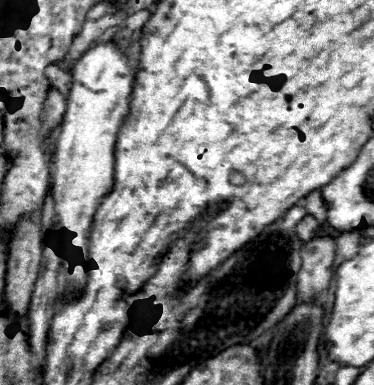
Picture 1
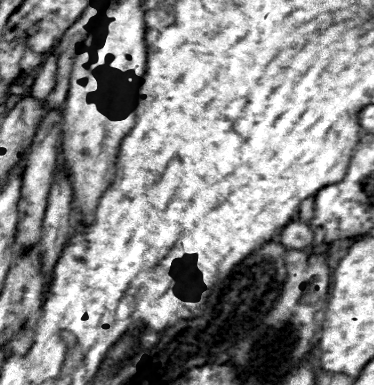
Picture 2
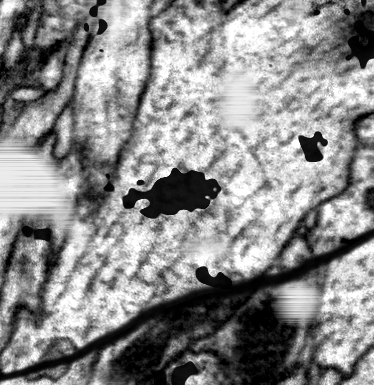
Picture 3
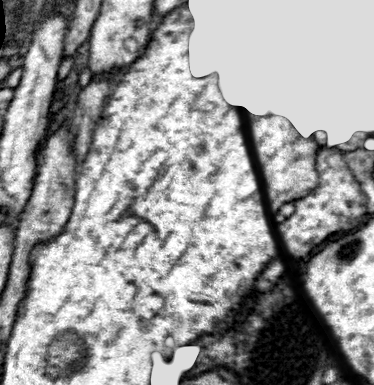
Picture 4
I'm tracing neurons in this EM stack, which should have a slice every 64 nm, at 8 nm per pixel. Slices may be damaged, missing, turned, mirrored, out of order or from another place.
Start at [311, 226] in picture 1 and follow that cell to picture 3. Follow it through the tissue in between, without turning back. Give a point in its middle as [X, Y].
[296, 253]

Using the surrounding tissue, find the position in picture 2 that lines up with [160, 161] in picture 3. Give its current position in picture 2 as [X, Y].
[156, 151]

